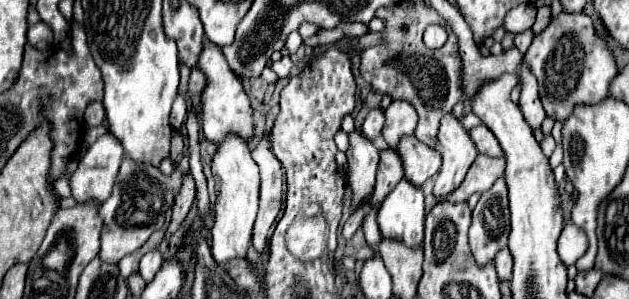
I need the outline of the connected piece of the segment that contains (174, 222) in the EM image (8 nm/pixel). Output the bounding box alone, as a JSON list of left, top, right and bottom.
[166,172,196,236]

